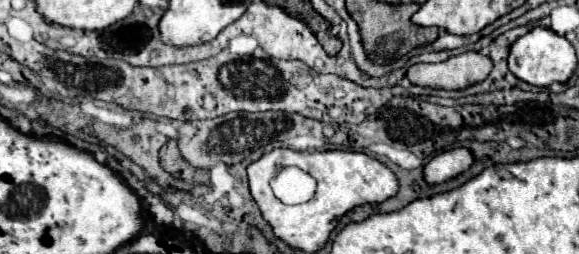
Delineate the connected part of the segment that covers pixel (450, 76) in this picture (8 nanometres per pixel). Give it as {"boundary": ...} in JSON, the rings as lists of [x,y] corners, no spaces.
{"boundary":[[[468,50],[438,64],[414,64],[408,68],[406,76],[416,86],[462,90],[484,80],[490,70],[492,60],[488,56]]]}

